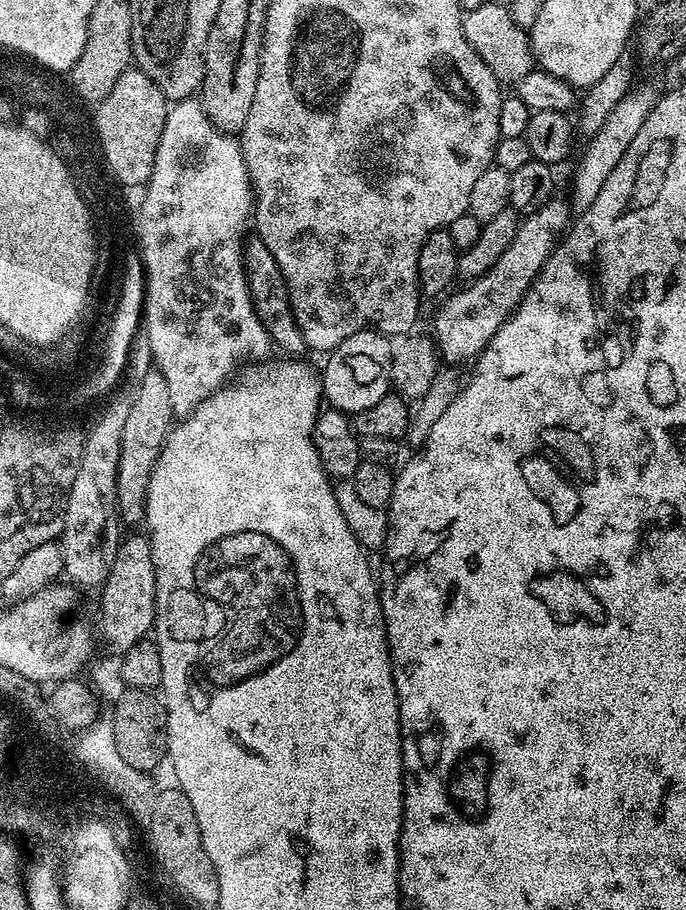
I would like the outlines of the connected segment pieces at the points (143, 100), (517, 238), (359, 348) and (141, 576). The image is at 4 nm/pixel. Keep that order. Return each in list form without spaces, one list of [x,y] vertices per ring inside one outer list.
[[[132,66],[122,74],[122,78],[118,78],[118,82],[114,82],[114,90],[110,90],[110,94],[95,109],[94,130],[105,138],[109,160],[117,172],[120,186],[147,185],[154,170],[154,158],[169,107],[170,102],[164,97],[162,90],[154,86],[154,82],[146,73]]]
[[[551,198],[532,215],[525,215],[521,219],[518,234],[514,234],[514,242],[510,242],[506,254],[502,254],[492,269],[464,286],[468,288],[461,292],[453,291],[443,301],[445,304],[437,310],[436,317],[432,320],[430,336],[439,355],[443,359],[445,356],[449,365],[459,365],[459,360],[475,361],[490,338],[494,338],[496,331],[523,302],[528,288],[535,282],[537,274],[544,269],[544,264],[555,252],[558,241],[565,235],[569,227],[568,212],[570,210],[566,204],[564,206],[558,198]]]
[[[359,332],[342,346],[327,353],[322,371],[322,396],[331,407],[345,414],[370,410],[381,398],[389,395],[390,366],[392,365],[392,340],[381,332]]]
[[[147,535],[132,536],[129,540],[127,537],[121,543],[120,552],[116,554],[116,561],[100,594],[100,620],[109,638],[120,650],[141,643],[147,637],[144,635],[153,631],[156,622],[156,575]]]

